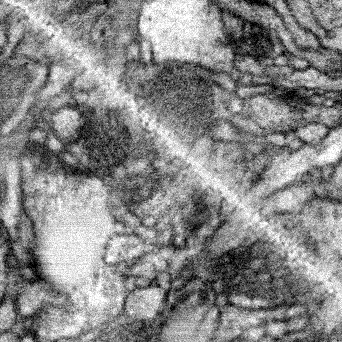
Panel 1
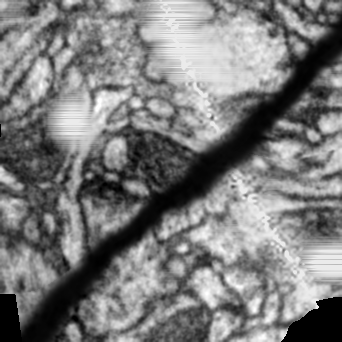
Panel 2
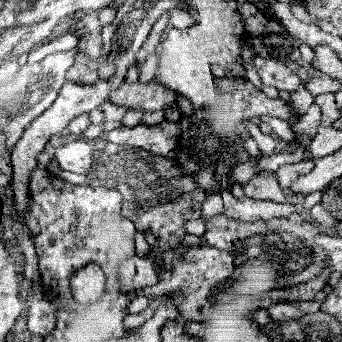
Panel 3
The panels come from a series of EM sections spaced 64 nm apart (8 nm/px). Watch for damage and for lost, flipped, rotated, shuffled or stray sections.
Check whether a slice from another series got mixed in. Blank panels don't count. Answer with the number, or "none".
none

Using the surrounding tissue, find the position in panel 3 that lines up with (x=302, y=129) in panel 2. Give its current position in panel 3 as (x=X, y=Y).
(x=298, y=151)

